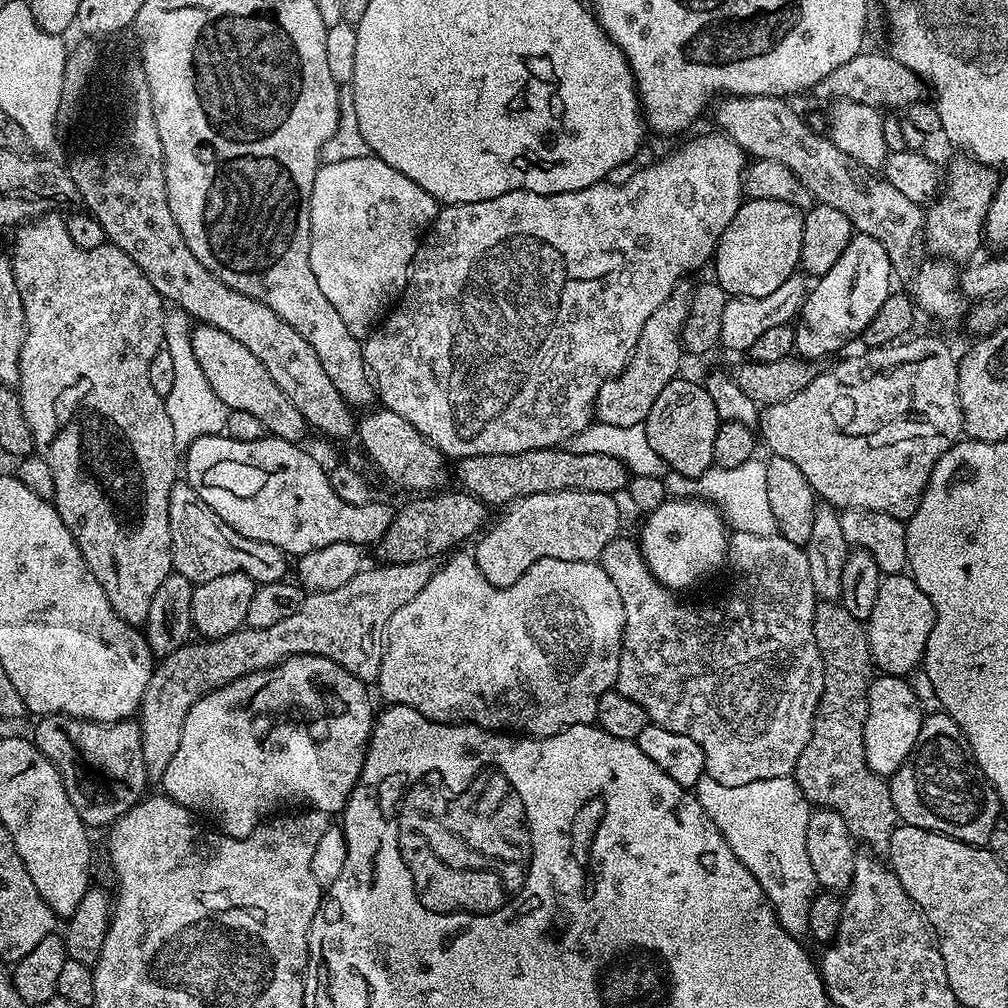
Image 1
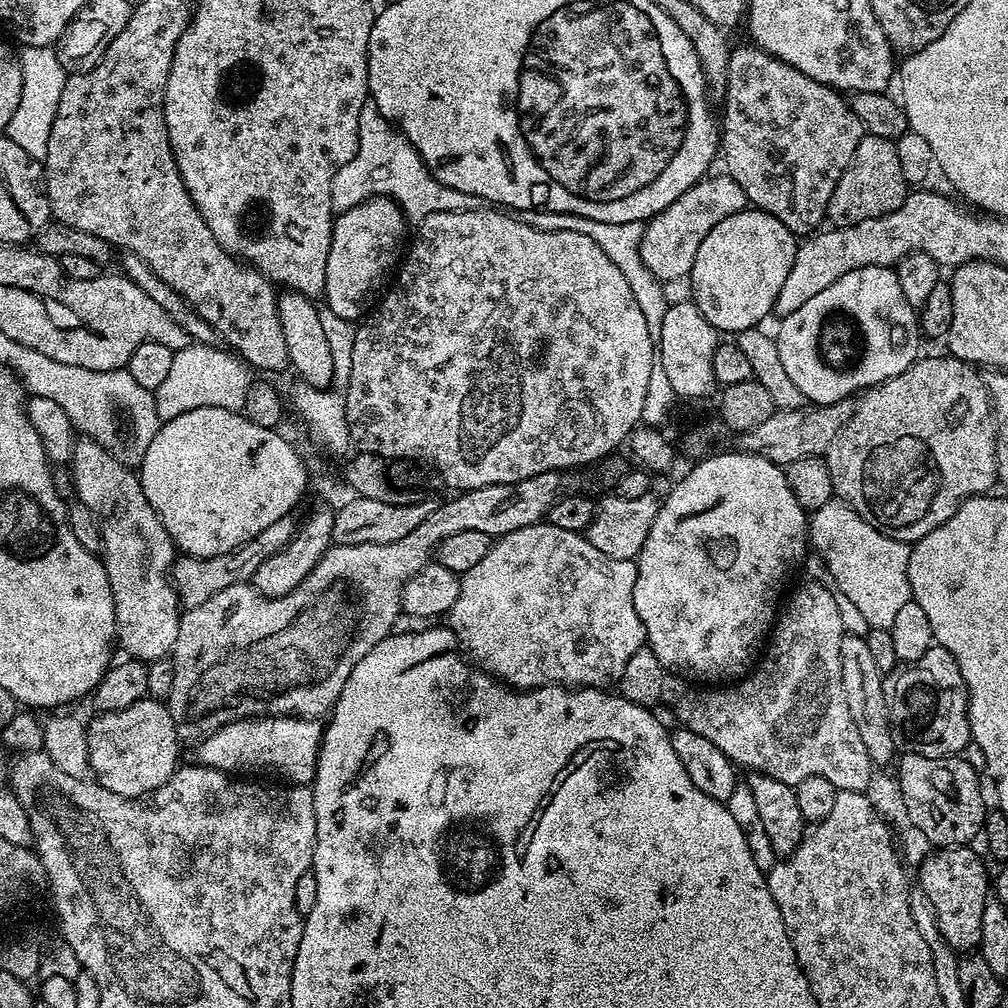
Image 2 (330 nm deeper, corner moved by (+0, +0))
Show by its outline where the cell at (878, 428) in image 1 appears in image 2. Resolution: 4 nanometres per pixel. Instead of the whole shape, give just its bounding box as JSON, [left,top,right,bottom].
[826,354,997,542]

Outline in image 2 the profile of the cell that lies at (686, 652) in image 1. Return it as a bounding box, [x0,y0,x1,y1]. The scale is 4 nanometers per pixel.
[676,582,874,793]

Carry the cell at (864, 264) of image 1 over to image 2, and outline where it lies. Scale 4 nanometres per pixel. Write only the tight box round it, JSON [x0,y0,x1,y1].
[774,266,922,405]

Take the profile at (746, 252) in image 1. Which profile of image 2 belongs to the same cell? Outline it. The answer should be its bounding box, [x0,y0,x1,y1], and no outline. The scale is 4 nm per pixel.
[690,206,797,334]

